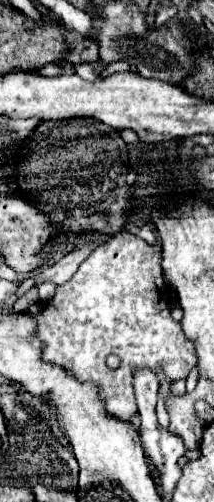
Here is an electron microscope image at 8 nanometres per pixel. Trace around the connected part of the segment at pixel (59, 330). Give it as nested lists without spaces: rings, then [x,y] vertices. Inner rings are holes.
[[[117,233],[109,243],[95,249],[77,269],[77,273],[63,285],[57,287],[49,301],[37,301],[37,313],[27,311],[37,323],[33,337],[43,343],[43,361],[59,365],[69,371],[77,381],[91,381],[99,387],[99,397],[111,417],[133,423],[137,415],[137,403],[133,393],[133,377],[139,369],[153,373],[163,371],[167,379],[185,379],[187,373],[197,365],[195,347],[181,331],[181,325],[171,317],[167,285],[161,269],[161,245],[147,245],[143,239],[131,233]],[[117,355],[121,365],[117,369],[107,367],[107,357]]]

